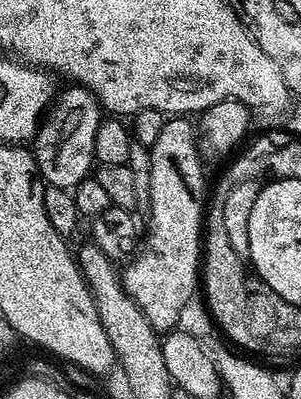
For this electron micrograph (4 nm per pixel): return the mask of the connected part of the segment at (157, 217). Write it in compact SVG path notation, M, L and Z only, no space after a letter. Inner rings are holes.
M170 116L165 119L160 136L149 147L151 154L151 190L148 203L150 210L150 231L145 231L144 245L134 257L125 263L121 271L122 286L134 297L140 312L159 332L169 332L179 325L182 309L200 286L200 251L204 241L204 200L202 189L206 178L202 175L204 159L198 149L196 126L189 117Z

